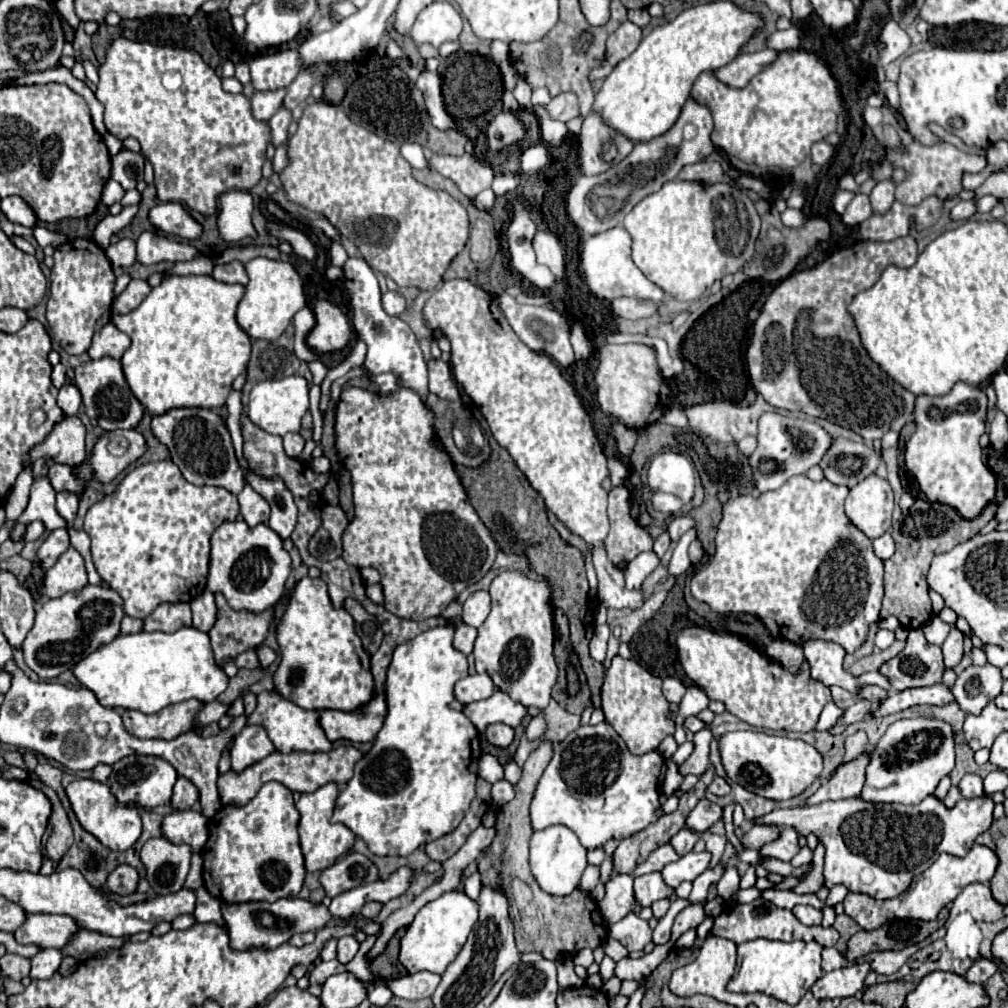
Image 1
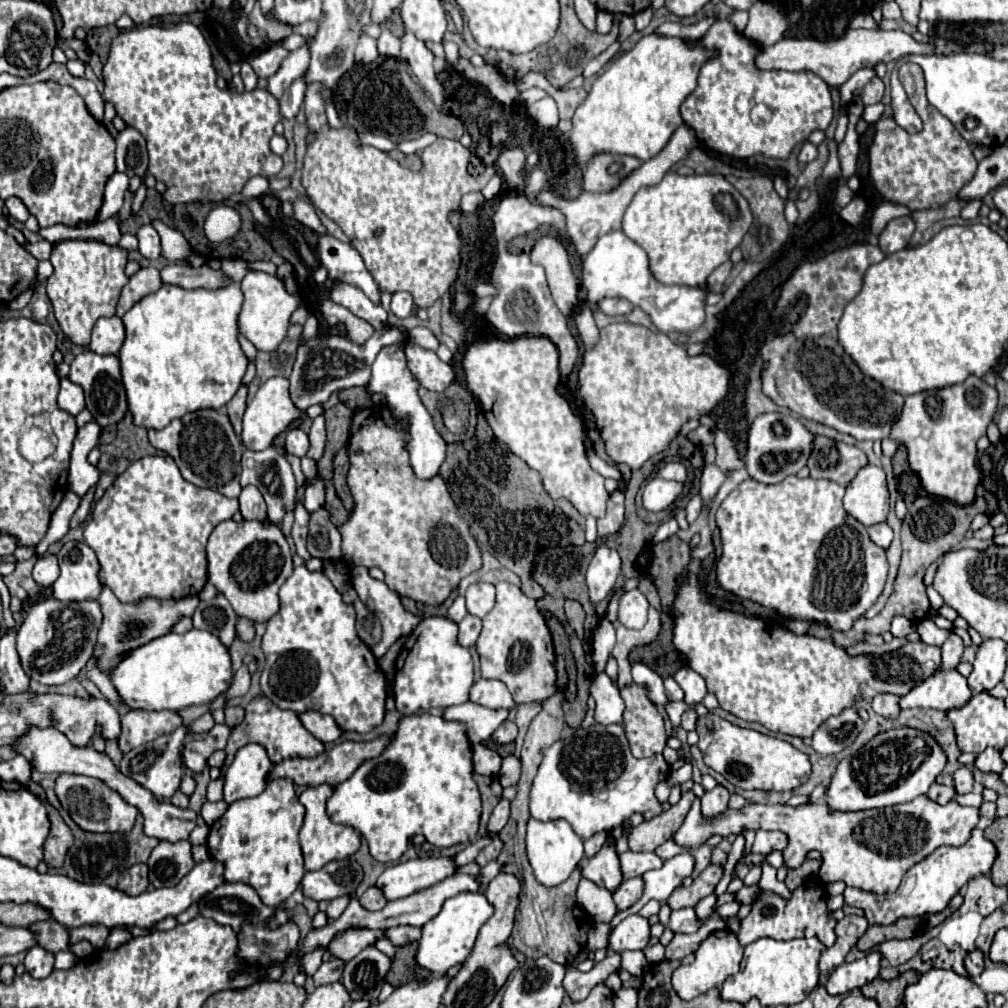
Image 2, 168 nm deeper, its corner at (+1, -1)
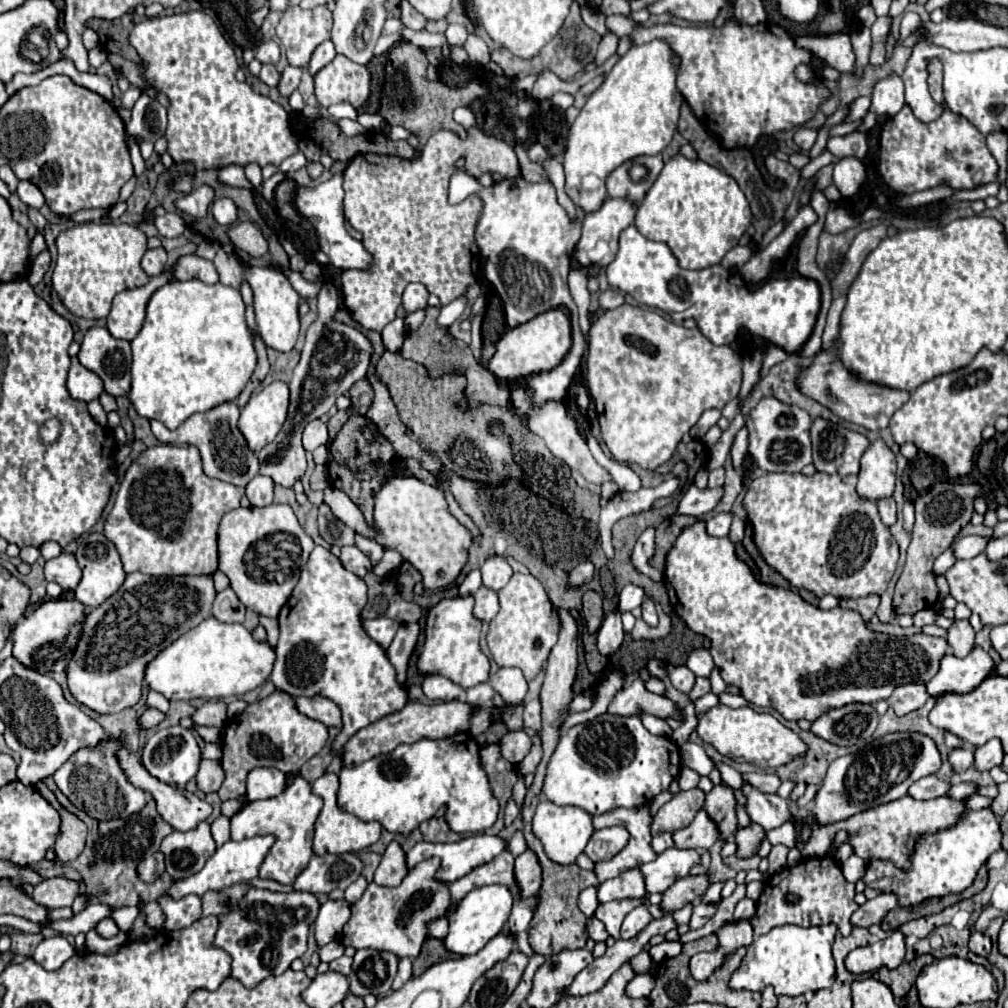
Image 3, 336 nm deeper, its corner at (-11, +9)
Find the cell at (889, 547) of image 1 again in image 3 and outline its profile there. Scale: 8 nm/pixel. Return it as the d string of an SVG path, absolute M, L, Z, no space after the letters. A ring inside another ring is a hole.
M881 498L881 502L877 502L879 506L879 514L885 526L893 526L897 520L897 508L895 508L895 500L893 498Z

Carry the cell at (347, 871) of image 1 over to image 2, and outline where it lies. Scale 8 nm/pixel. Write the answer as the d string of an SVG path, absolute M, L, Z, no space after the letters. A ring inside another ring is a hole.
M333 860L321 870L305 872L301 888L313 900L333 900L337 896L353 894L363 880L363 868L355 860Z

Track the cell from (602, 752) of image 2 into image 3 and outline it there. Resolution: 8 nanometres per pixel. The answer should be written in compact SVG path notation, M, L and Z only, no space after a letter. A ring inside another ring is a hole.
M605 712L585 724L569 728L559 738L547 766L543 794L559 806L579 806L591 816L597 816L613 808L647 804L669 788L679 770L681 756L673 740L653 736L637 716L625 718Z

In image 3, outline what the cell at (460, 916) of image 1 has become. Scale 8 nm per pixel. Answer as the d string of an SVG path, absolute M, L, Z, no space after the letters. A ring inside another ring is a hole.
M493 884L493 886L481 886L477 890L471 890L461 900L457 910L449 914L449 934L443 940L445 948L461 956L477 954L491 938L495 938L503 930L505 922L509 920L511 906L513 906L513 894L505 886Z

